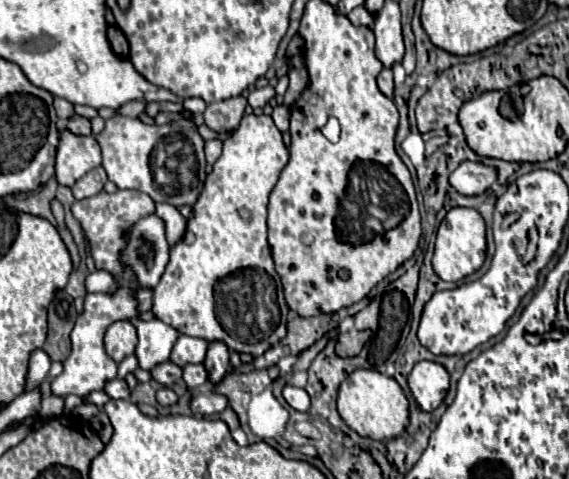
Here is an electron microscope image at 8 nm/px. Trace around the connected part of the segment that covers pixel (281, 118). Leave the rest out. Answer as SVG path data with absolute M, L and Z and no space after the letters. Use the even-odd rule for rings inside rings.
M276 106L274 112L272 112L272 118L274 118L274 124L278 126L278 130L282 132L288 132L288 120L290 120L290 110L286 106Z

